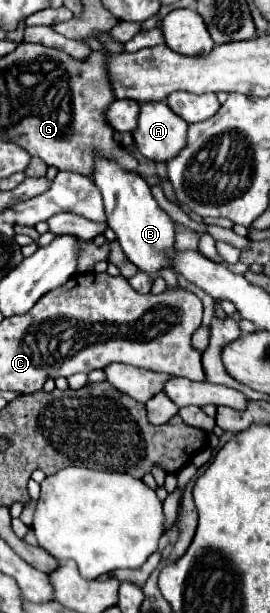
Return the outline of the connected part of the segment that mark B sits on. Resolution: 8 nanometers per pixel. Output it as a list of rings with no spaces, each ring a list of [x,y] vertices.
[[[96,154],[94,158],[92,180],[96,188],[102,192],[108,226],[116,232],[116,240],[120,242],[124,254],[142,272],[148,272],[152,278],[156,278],[154,272],[158,272],[164,266],[170,266],[166,252],[174,248],[174,222],[158,206],[148,182],[138,172],[128,172],[120,166],[120,162],[100,154]]]

